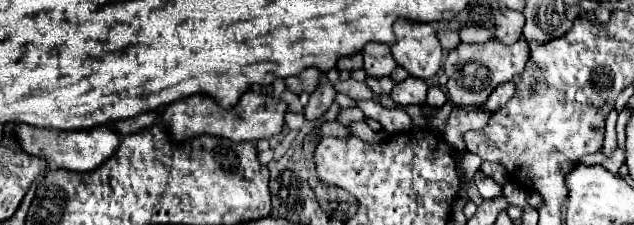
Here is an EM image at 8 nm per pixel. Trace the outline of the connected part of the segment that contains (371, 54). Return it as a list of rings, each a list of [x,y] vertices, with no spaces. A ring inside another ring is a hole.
[[[368,42],[362,50],[362,56],[368,76],[388,76],[396,68],[396,60],[392,58],[388,44]]]

